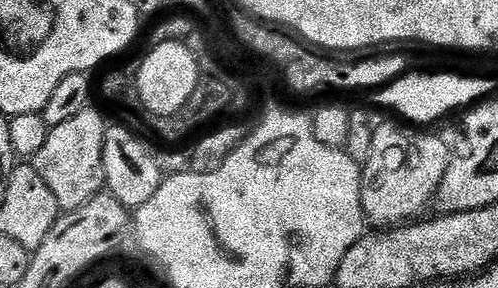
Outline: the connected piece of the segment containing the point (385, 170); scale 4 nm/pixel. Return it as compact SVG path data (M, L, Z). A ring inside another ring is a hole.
M375 125L369 159L362 166L361 203L363 216L375 227L400 227L422 218L434 202L451 153L444 138L431 133L410 133L395 125Z

